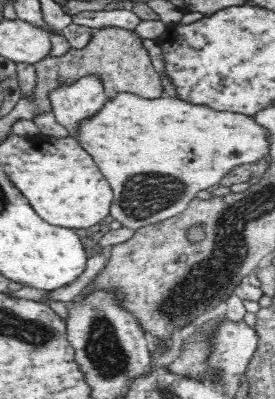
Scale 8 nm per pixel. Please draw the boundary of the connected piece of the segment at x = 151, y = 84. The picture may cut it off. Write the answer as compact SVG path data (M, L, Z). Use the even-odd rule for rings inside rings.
M103 26L91 33L89 42L80 49L70 49L60 57L41 59L34 64L39 74L37 86L37 104L41 110L49 108L49 92L61 84L73 84L85 76L97 74L101 78L102 86L108 99L113 99L120 91L130 91L146 99L156 99L165 96L160 77L153 66L151 55L145 48L143 38L134 30L117 26Z

